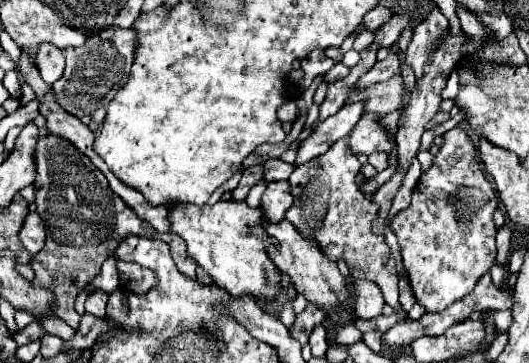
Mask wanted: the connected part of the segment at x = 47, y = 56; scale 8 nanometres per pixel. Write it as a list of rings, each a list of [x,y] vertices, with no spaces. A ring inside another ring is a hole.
[[[42,44],[36,52],[34,64],[40,70],[40,76],[48,84],[54,84],[64,72],[64,52],[52,44]]]

